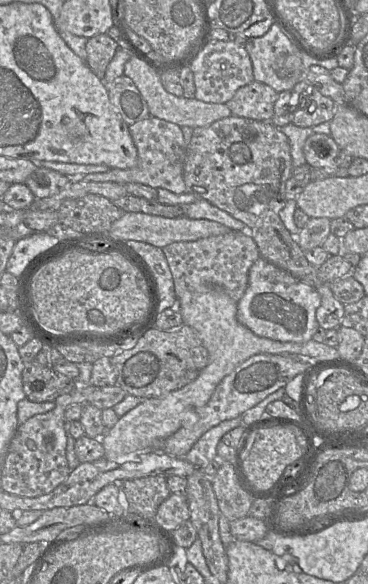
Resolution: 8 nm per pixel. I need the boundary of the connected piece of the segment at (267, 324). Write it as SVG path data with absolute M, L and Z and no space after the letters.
M260 257L251 266L248 286L237 302L237 319L259 337L305 343L319 327L316 310L320 304L321 297L316 288Z

